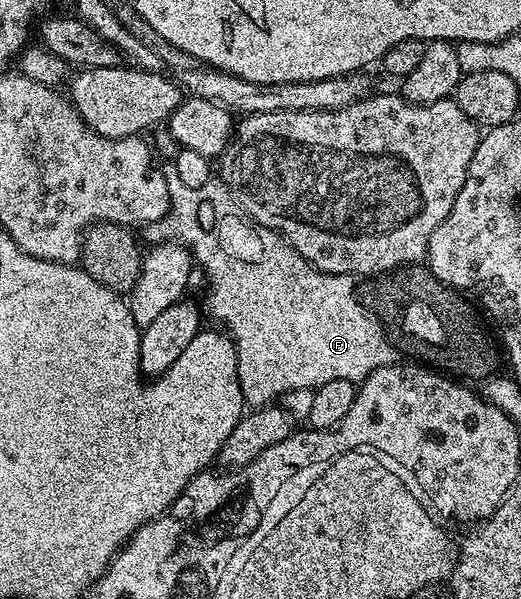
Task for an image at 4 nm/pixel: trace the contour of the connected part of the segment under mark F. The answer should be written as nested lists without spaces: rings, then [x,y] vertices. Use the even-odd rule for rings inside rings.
[[[172,164],[163,165],[161,172],[168,184],[172,218],[178,221],[178,226],[182,229],[181,241],[190,251],[193,261],[199,267],[202,265],[202,270],[206,273],[206,282],[210,285],[210,295],[207,296],[206,302],[210,305],[215,320],[223,322],[227,326],[225,329],[228,331],[229,337],[234,340],[234,347],[238,353],[238,383],[242,389],[242,401],[247,407],[269,406],[275,400],[278,400],[282,390],[306,390],[305,392],[310,392],[320,384],[328,384],[328,380],[352,380],[358,384],[369,374],[376,372],[376,368],[382,368],[382,362],[389,361],[389,346],[383,341],[382,334],[379,333],[379,329],[375,327],[370,317],[367,317],[358,306],[354,305],[354,299],[350,296],[350,282],[347,282],[346,278],[329,277],[322,270],[311,266],[304,260],[304,256],[300,256],[300,252],[296,252],[294,247],[281,234],[254,221],[246,213],[238,199],[232,196],[232,191],[225,181],[211,180],[208,184],[200,184],[200,188],[188,188],[188,184],[183,184],[180,176],[176,176],[176,168]]]

